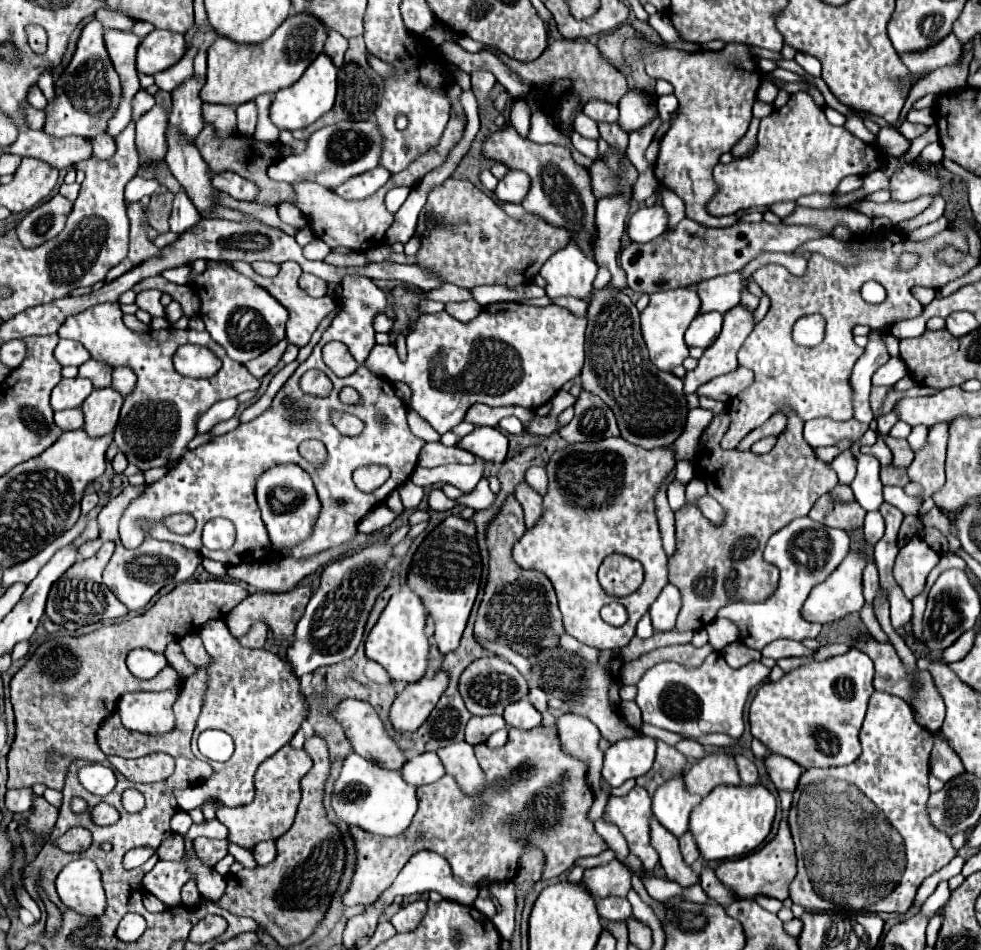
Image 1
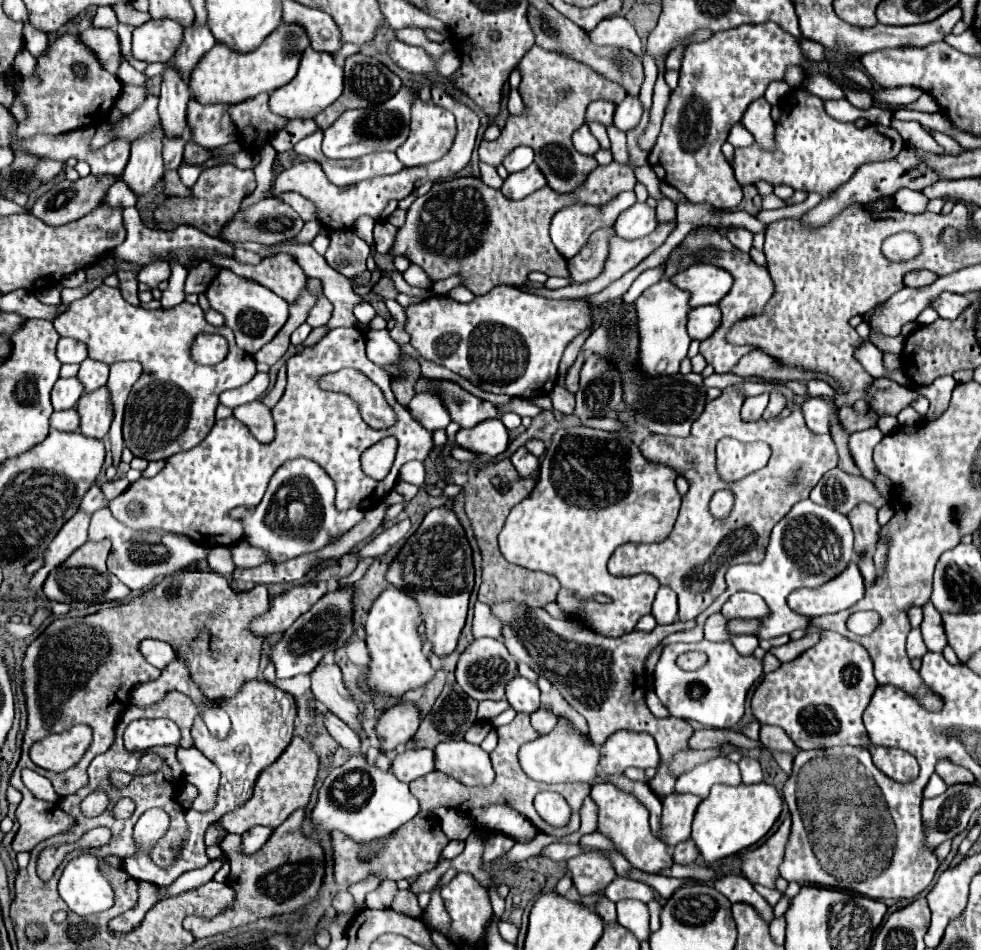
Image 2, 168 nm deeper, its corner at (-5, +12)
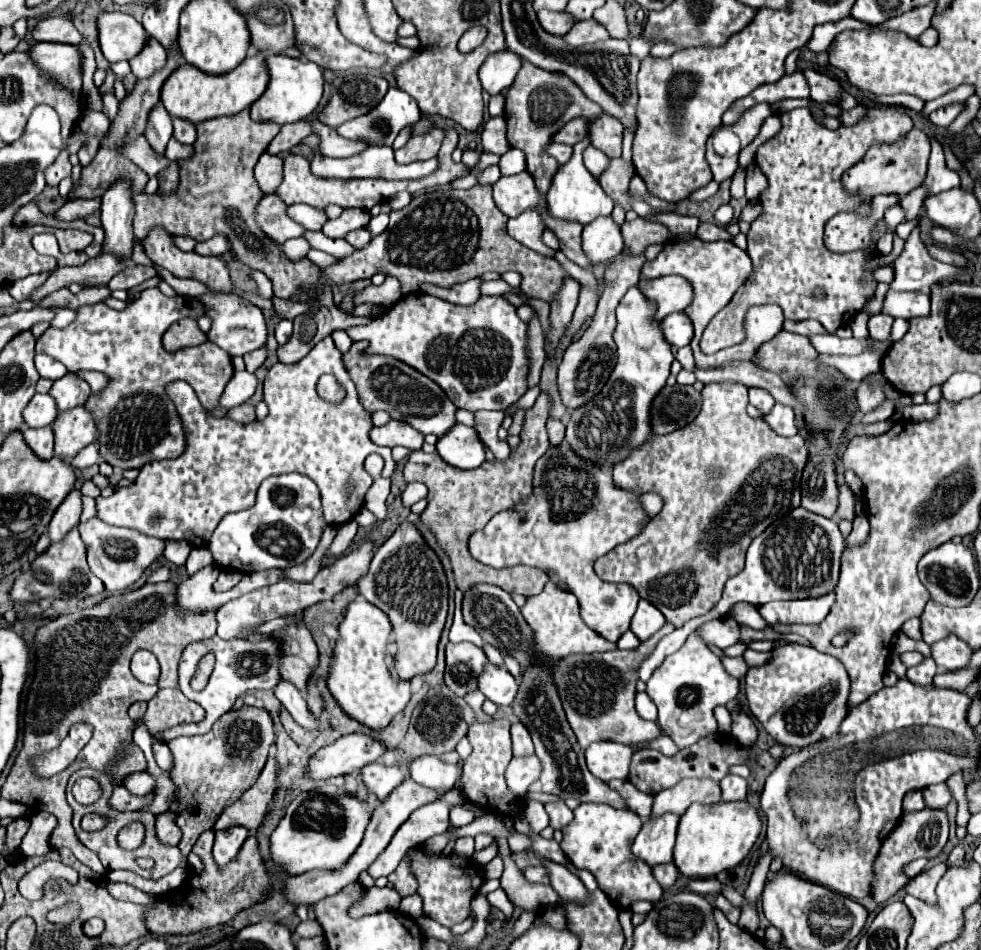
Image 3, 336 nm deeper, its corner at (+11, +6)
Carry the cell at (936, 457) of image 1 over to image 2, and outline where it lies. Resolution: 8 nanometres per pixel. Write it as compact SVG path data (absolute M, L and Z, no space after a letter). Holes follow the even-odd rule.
M940 376L932 384L918 388L918 392L930 400L930 408L924 416L924 420L936 420L936 416L942 416L946 412L954 386L956 386L956 382L952 376Z

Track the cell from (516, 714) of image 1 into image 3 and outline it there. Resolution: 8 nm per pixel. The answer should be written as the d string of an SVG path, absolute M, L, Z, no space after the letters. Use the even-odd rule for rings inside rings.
M488 662L488 666L484 666L484 674L478 678L478 690L494 704L510 706L516 698L518 684L506 668Z

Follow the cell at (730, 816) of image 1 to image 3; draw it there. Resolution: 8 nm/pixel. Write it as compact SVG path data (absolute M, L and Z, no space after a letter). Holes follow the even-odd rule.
M718 802L712 806L692 804L680 816L678 836L674 846L674 864L686 878L712 878L722 870L738 866L752 850L762 822L758 812L748 802Z

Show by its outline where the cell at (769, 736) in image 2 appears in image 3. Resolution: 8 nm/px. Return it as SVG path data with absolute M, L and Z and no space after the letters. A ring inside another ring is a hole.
M742 710L732 712L732 736L744 746L752 746L758 738L758 730L756 730L752 718L748 714L744 714Z

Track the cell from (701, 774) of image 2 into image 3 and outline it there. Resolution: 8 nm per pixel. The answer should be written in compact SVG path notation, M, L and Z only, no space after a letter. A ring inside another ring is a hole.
M684 778L676 786L662 790L654 796L652 806L652 818L658 818L660 814L672 812L682 816L690 804L716 804L720 802L720 786L714 780L696 780L696 778Z

